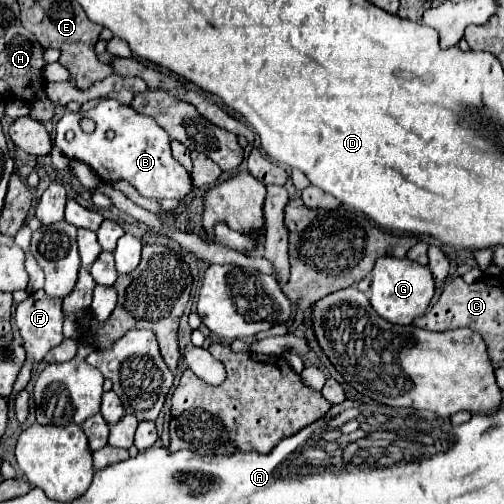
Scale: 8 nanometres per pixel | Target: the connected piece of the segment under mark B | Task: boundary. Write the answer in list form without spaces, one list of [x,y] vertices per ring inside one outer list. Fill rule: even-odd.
[[[103,99],[97,107],[89,109],[85,117],[95,121],[95,131],[85,133],[77,121],[81,119],[79,113],[67,113],[59,119],[55,127],[55,145],[69,157],[79,159],[89,165],[101,181],[129,181],[143,197],[155,199],[183,199],[191,189],[191,179],[183,165],[179,165],[169,147],[169,135],[147,115],[135,113],[131,107],[117,103],[115,99]],[[113,129],[113,137],[109,139],[107,133]]]

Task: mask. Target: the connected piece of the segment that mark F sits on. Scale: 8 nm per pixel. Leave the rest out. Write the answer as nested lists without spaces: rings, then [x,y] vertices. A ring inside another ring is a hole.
[[[43,291],[31,293],[17,305],[15,323],[19,327],[27,359],[39,363],[45,353],[63,341],[61,299],[51,299]]]

